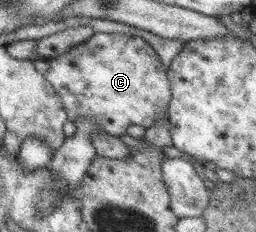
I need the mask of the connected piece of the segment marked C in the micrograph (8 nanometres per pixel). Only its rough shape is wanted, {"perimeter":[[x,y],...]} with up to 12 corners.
{"perimeter":[[93,32],[48,62],[68,121],[119,136],[167,116],[142,37]]}

